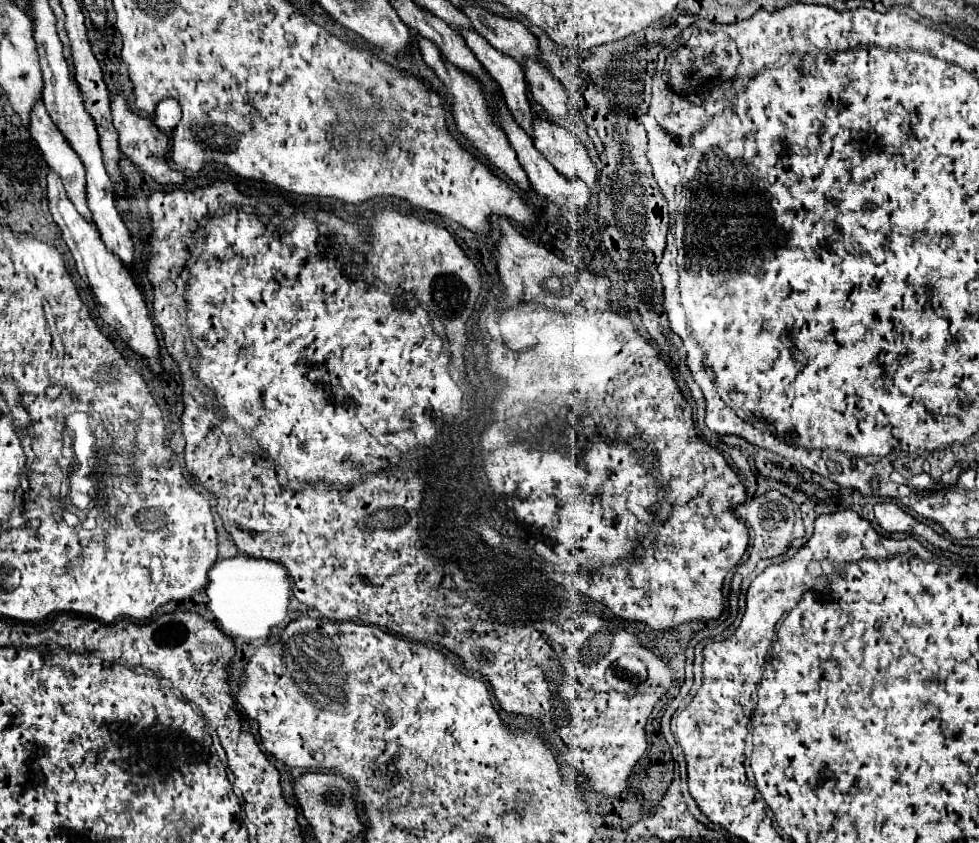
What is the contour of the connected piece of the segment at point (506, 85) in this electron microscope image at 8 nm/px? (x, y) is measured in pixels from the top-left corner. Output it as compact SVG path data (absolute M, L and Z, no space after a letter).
M467 29L467 33L463 33L463 39L467 43L467 47L475 53L475 57L479 57L481 65L485 67L485 71L489 73L489 77L493 81L497 81L497 85L501 87L501 93L505 97L507 107L511 109L515 121L531 135L531 105L527 101L527 85L525 85L525 73L521 69L521 65L507 57L505 53L499 53L495 47L491 47L487 43L487 39L483 39L479 33L475 33L473 29Z

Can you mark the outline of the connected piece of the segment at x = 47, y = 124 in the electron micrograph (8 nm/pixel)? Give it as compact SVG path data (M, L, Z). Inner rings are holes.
M39 103L35 105L33 113L31 113L31 123L29 123L29 133L31 137L39 143L39 149L43 153L43 159L45 163L49 165L51 171L55 171L59 175L59 179L63 181L65 185L65 191L67 191L67 197L73 201L73 205L77 207L77 211L93 223L93 217L91 217L91 211L87 209L87 191L85 191L85 169L83 169L83 163L79 161L79 155L71 149L71 145L67 145L67 139L63 137L63 133L59 133L57 125L51 121L49 113L45 111L45 105Z

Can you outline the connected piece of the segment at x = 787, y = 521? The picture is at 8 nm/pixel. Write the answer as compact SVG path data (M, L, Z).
M769 491L769 493L761 495L761 497L755 497L753 501L747 501L743 505L739 505L735 509L735 513L749 527L753 527L753 531L755 531L751 557L771 559L775 555L781 555L781 553L785 553L789 549L791 539L801 539L805 535L805 527L803 527L803 519L801 519L799 507L789 497L785 497L779 491Z

